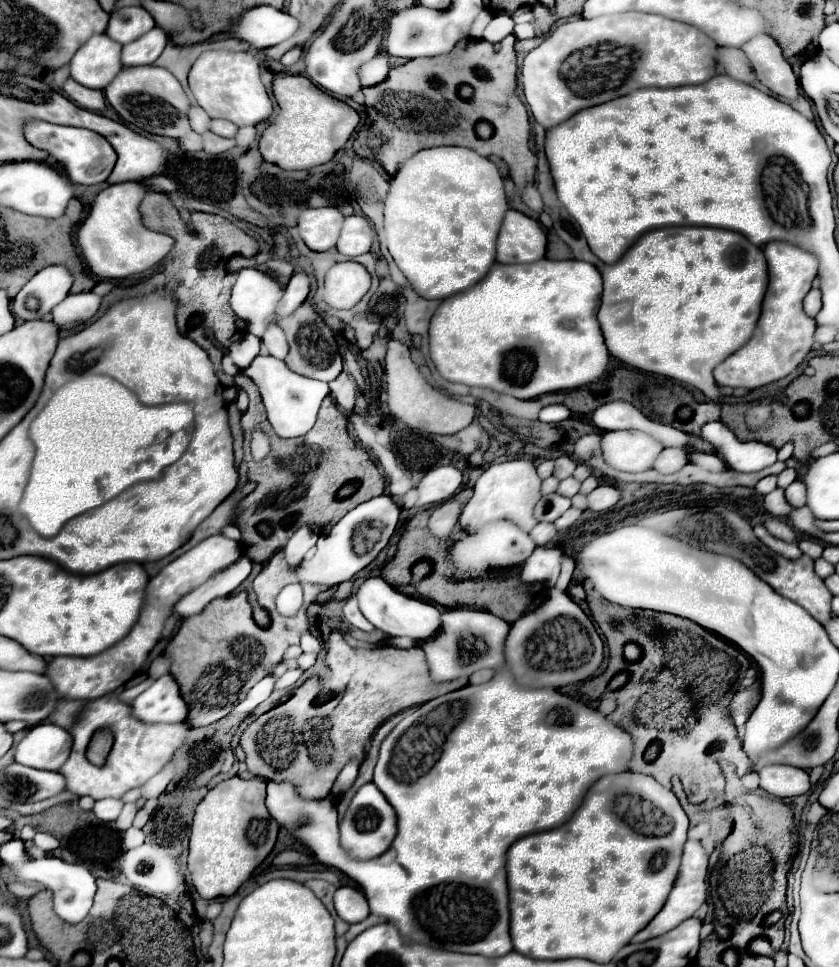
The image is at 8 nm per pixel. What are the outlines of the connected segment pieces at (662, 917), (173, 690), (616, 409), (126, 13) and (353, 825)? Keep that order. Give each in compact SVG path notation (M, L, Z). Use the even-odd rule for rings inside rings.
M688 840L686 846L684 846L684 854L682 854L682 864L680 864L678 878L676 878L676 882L674 882L672 892L668 894L666 904L664 904L662 910L652 918L652 922L650 922L644 930L640 930L630 942L636 944L636 942L646 942L646 940L650 940L650 938L654 938L654 936L662 936L662 934L666 934L670 928L678 926L682 920L688 920L688 918L704 904L704 900L706 900L706 890L708 890L708 886L706 886L706 876L708 876L708 856L706 856L706 852L704 852L704 848L702 848L700 842Z
M166 674L132 702L132 712L138 720L148 724L178 724L186 720L188 708L180 696L178 684Z
M616 400L596 408L590 416L590 422L598 430L640 430L654 438L654 420L646 418L632 404Z
M126 6L126 8L118 8L110 14L104 34L120 44L128 44L130 40L136 40L138 36L146 34L154 26L156 26L154 18L150 18L150 14L144 8Z
M372 782L360 786L340 822L340 846L356 860L366 860L366 858L372 860L390 848L394 836L396 836L394 808L386 802L386 798L378 792L378 788ZM392 822L394 822L394 828L390 826Z

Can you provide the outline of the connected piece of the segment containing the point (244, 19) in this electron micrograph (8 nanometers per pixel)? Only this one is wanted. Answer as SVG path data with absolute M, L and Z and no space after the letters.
M256 6L240 14L230 26L230 34L262 50L288 40L298 30L298 20L272 6Z

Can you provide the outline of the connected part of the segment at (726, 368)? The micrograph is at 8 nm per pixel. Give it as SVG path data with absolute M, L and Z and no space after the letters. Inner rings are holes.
M770 242L762 250L768 262L768 290L762 300L762 314L750 342L714 368L718 386L754 390L782 380L800 366L814 346L816 322L804 314L802 300L812 288L818 260L810 252L786 242Z

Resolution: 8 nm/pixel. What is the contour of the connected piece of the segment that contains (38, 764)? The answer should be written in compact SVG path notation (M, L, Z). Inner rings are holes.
M56 724L32 726L14 746L14 762L38 770L58 770L70 754L70 732Z

